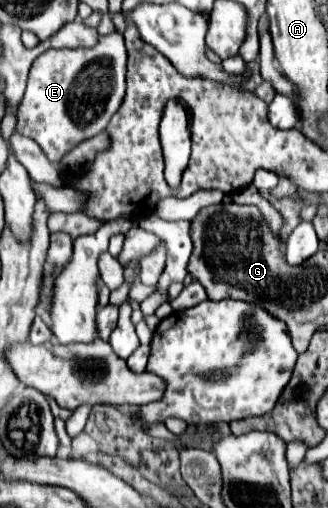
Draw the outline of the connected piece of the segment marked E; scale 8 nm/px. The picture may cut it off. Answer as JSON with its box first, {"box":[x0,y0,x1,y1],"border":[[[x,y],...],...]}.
{"box":[17,31,127,163],"border":[[[117,31],[107,37],[99,37],[99,45],[91,49],[49,49],[47,53],[39,55],[35,65],[31,67],[25,97],[19,103],[17,133],[37,141],[47,159],[51,163],[59,163],[67,151],[71,151],[81,141],[101,133],[107,127],[109,119],[119,109],[125,95],[125,65],[127,49],[123,37]]]}

